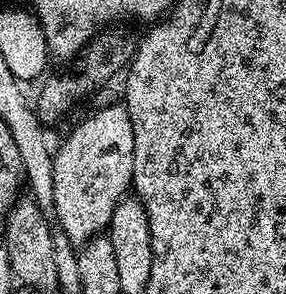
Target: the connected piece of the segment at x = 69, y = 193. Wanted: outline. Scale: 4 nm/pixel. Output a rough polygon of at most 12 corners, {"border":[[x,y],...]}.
{"border":[[96,109],[55,150],[54,221],[73,246],[132,189],[134,127]]}

